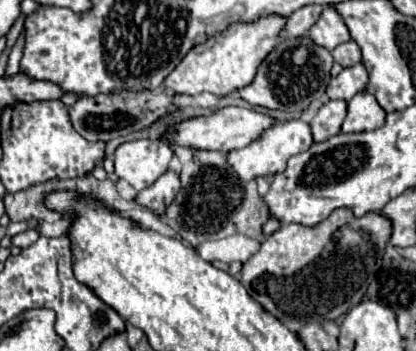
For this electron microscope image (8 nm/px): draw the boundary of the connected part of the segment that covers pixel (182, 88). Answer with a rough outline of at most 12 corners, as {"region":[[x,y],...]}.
{"region":[[283,16],[231,24],[165,78],[175,94],[251,84]]}

